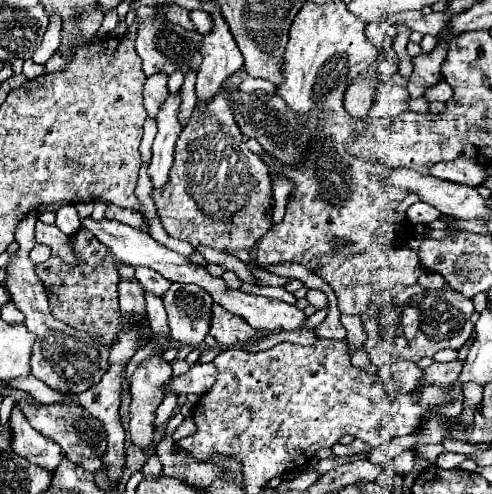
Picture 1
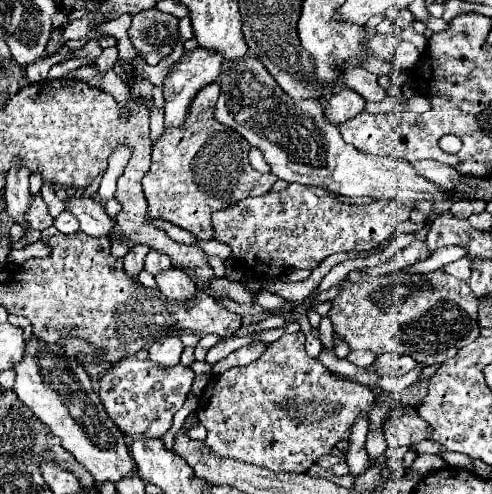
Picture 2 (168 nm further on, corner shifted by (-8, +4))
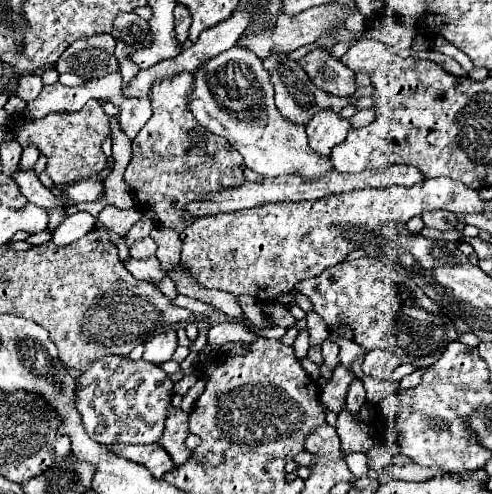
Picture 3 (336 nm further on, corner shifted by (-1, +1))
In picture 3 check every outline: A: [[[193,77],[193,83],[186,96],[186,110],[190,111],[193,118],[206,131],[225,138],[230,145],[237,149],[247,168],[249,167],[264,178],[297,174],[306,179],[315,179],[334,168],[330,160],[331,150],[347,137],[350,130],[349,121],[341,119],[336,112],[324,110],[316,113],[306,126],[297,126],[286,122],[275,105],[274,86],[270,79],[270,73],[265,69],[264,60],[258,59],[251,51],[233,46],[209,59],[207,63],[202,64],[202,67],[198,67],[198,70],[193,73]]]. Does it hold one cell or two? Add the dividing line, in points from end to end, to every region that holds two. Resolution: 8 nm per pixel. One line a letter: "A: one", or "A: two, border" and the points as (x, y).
A: two, border (306, 126), (304, 132), (308, 147), (321, 157), (329, 158)

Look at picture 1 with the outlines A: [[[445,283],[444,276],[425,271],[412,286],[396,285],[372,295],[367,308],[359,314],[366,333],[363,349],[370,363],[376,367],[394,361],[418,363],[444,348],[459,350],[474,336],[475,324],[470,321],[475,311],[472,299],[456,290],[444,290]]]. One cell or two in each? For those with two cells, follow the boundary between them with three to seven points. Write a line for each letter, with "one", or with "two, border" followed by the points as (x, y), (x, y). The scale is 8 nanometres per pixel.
A: two, border (417, 283), (423, 287), (442, 289)

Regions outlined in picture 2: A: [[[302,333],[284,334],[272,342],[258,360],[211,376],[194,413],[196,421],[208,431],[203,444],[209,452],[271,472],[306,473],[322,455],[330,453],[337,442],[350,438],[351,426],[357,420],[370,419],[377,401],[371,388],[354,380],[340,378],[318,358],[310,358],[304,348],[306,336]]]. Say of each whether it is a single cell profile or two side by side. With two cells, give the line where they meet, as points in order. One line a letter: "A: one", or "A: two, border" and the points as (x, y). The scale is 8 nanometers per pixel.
A: one

